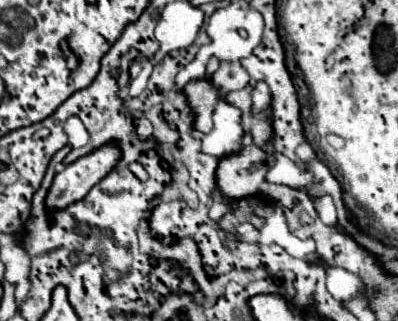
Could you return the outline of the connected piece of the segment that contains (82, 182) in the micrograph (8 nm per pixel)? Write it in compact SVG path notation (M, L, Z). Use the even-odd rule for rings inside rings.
M108 144L64 166L54 176L44 204L48 206L50 212L54 212L64 210L64 206L70 206L72 202L82 200L88 194L88 190L116 166L118 160L120 160L118 146Z

